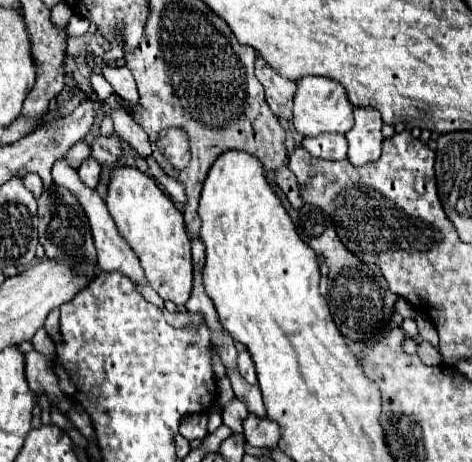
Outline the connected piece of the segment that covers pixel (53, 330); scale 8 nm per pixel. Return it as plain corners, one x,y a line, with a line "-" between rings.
59,310
49,312
49,318
45,320
45,330
53,338
53,342
59,344
59,340
61,340
61,336
59,336

